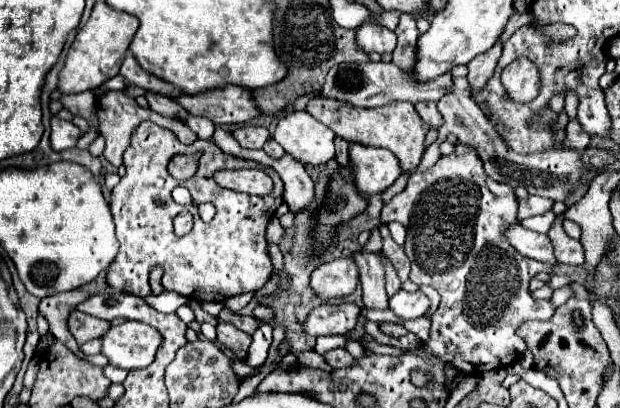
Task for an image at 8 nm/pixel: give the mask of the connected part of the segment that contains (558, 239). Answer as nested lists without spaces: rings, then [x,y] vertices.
[[[557,216],[555,222],[551,224],[549,232],[547,232],[547,236],[549,236],[551,244],[553,244],[553,250],[555,250],[555,258],[559,262],[563,262],[563,264],[573,264],[573,266],[583,264],[585,260],[583,260],[583,246],[581,246],[581,242],[569,238],[563,232],[561,222],[563,222],[563,218]]]

